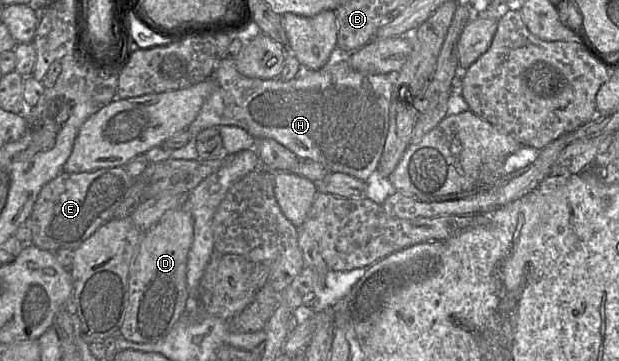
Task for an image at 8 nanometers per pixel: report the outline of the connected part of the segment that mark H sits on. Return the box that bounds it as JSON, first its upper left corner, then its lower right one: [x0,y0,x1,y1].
[170,47,392,182]

